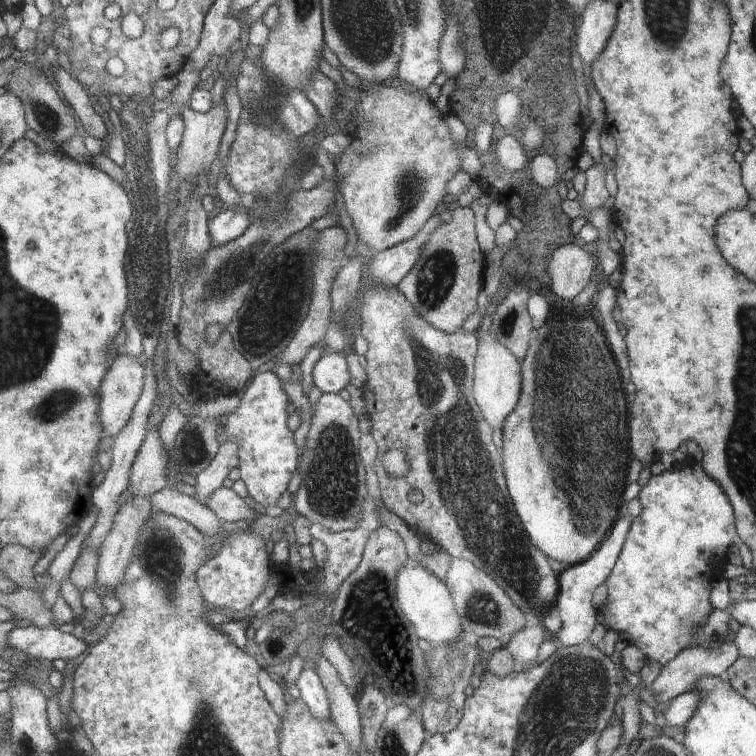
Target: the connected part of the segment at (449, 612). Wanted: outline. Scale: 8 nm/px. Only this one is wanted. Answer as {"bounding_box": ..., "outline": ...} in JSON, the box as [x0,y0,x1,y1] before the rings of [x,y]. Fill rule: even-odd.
{"bounding_box":[394,564,462,644],"outline":[[[404,564],[402,568],[398,568],[398,574],[394,578],[394,588],[401,612],[414,626],[416,634],[422,640],[430,644],[442,644],[442,642],[452,642],[462,634],[462,624],[448,587],[431,571],[425,570],[421,565]]]}

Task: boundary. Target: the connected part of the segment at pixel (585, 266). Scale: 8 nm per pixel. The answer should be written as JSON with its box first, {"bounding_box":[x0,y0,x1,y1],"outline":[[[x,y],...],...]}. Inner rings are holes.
{"bounding_box":[546,243,597,300],"outline":[[[576,243],[556,248],[548,262],[546,272],[550,276],[553,293],[558,298],[578,300],[584,293],[597,259]]]}

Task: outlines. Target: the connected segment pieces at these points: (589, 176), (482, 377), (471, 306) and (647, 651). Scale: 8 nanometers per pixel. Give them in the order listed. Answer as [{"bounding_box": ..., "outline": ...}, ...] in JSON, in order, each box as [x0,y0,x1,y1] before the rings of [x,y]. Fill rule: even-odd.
[{"bounding_box":[581,162,609,211],"outline":[[[593,162],[584,172],[585,188],[582,190],[581,205],[585,211],[600,208],[608,200],[609,193],[604,185],[606,177],[606,162]]]},{"bounding_box":[473,317,520,428],"outline":[[[489,317],[481,330],[482,340],[480,340],[480,348],[476,352],[476,362],[473,373],[473,396],[476,398],[477,404],[481,408],[481,412],[485,413],[486,422],[490,424],[490,428],[502,428],[504,426],[504,418],[508,418],[508,414],[512,412],[514,404],[518,404],[518,396],[520,396],[520,361],[504,346],[500,344],[494,334],[488,331]]]},{"bounding_box":[397,207,486,332],"outline":[[[458,207],[451,212],[452,220],[448,223],[442,223],[433,234],[430,240],[426,242],[426,246],[422,248],[421,259],[412,266],[410,272],[402,278],[397,284],[398,290],[406,297],[428,324],[432,324],[434,328],[442,330],[442,332],[456,332],[458,328],[462,328],[462,324],[466,322],[466,318],[476,310],[476,298],[478,292],[482,290],[482,276],[484,276],[484,262],[486,256],[478,246],[476,240],[476,221],[474,213],[470,207]]]},{"bounding_box":[598,461,736,666],"outline":[[[700,461],[693,466],[651,475],[641,488],[639,500],[642,511],[632,518],[618,560],[605,580],[608,597],[604,608],[599,609],[598,619],[607,629],[628,634],[629,642],[636,645],[648,661],[664,666],[676,659],[678,652],[692,646],[698,627],[706,623],[713,610],[710,604],[712,580],[706,580],[706,576],[716,574],[716,568],[726,565],[728,548],[736,536],[734,509],[726,492],[704,472]]]}]

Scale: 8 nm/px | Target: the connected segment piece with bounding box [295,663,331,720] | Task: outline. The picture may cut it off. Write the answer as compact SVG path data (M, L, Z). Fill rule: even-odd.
M307 663L300 676L295 682L300 691L300 698L304 700L304 704L308 706L310 712L316 720L329 720L330 716L330 702L326 696L326 690L318 678L318 674L310 663Z

